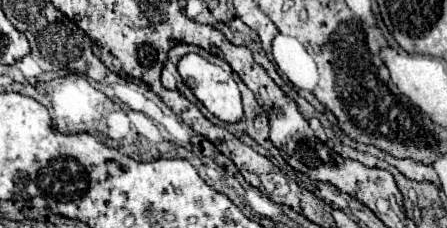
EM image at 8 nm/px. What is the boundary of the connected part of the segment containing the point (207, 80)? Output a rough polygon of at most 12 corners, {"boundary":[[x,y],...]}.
{"boundary":[[184,55],[178,73],[220,121],[242,119],[236,81],[200,55]]}

